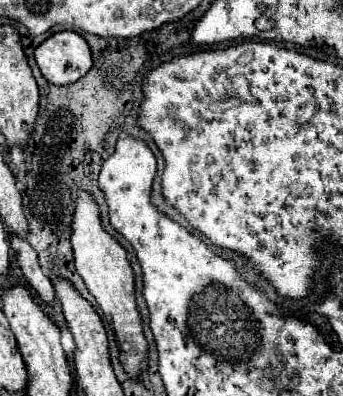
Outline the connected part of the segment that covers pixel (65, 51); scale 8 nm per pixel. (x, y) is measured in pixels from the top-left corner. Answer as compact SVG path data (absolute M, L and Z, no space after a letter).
M63 30L41 42L35 50L35 60L41 74L55 86L73 84L83 78L93 60L91 48L77 32Z

